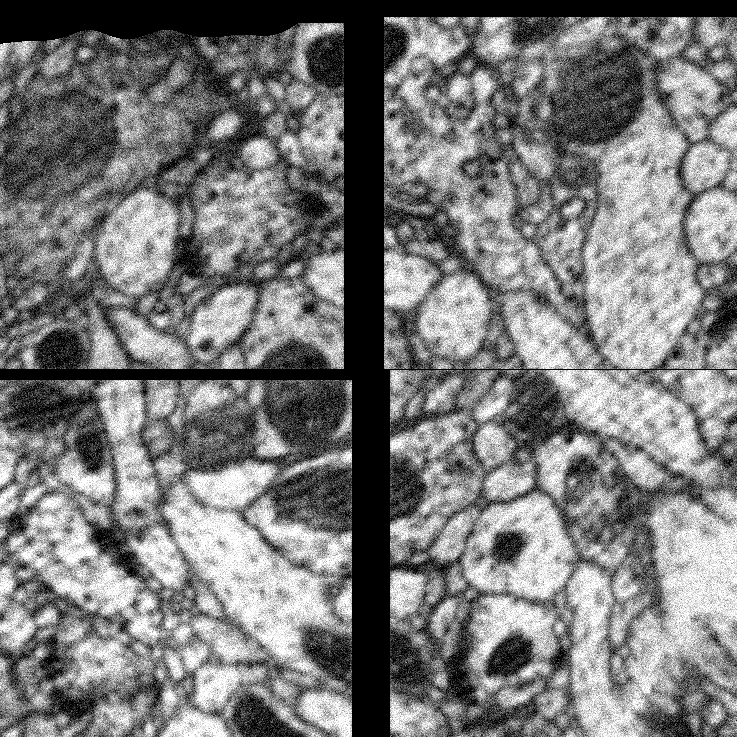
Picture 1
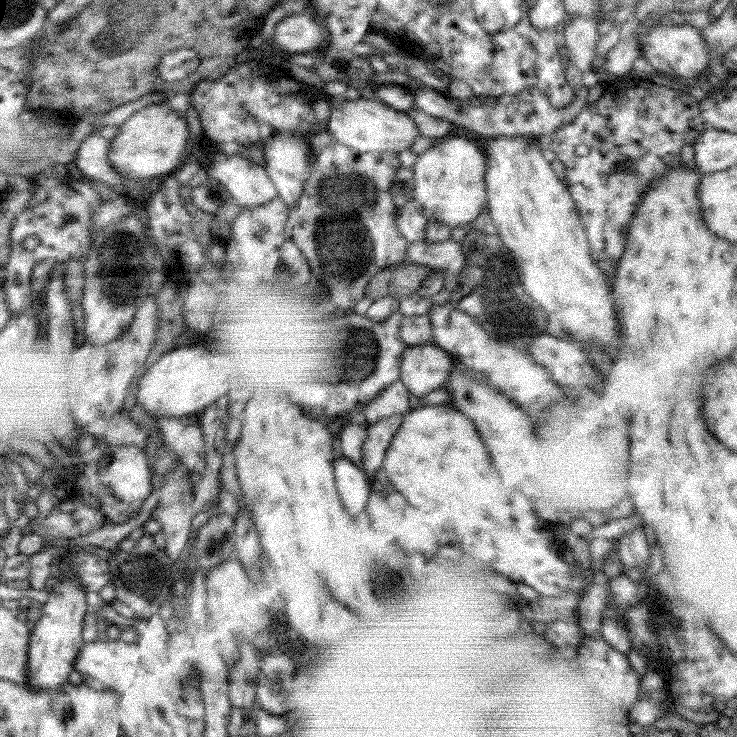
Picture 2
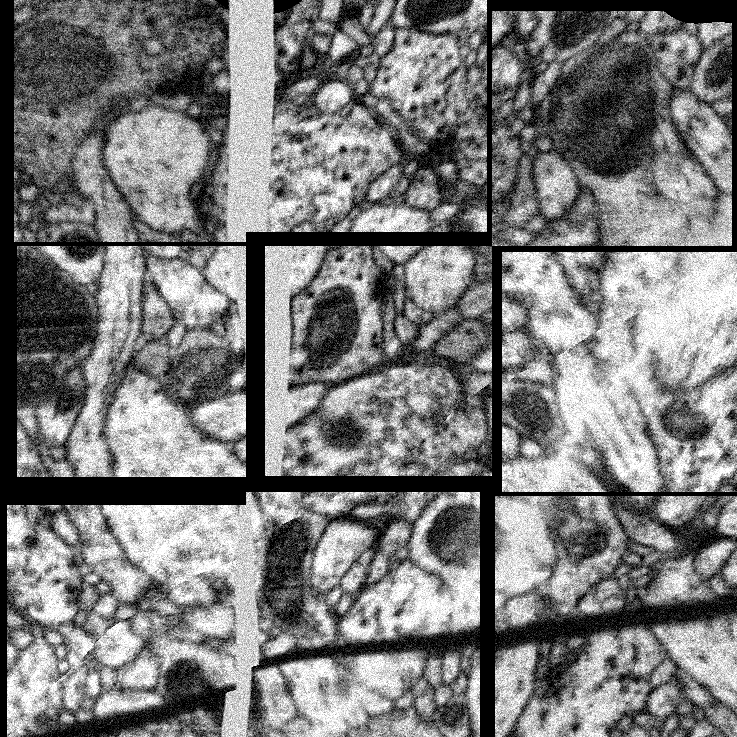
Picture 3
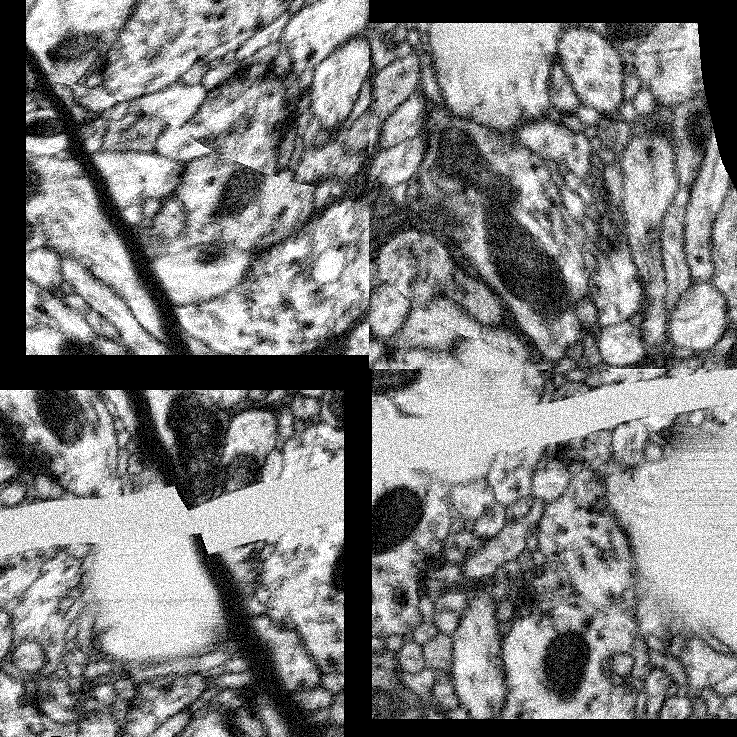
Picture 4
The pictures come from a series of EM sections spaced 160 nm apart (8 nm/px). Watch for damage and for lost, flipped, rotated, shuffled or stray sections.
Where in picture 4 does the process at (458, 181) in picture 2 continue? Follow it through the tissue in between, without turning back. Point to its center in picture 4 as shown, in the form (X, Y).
(338, 79)

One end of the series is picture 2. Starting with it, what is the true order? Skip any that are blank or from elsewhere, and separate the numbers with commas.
2, 1, 3, 4

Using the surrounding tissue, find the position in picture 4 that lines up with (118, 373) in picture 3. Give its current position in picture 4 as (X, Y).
(86, 216)

